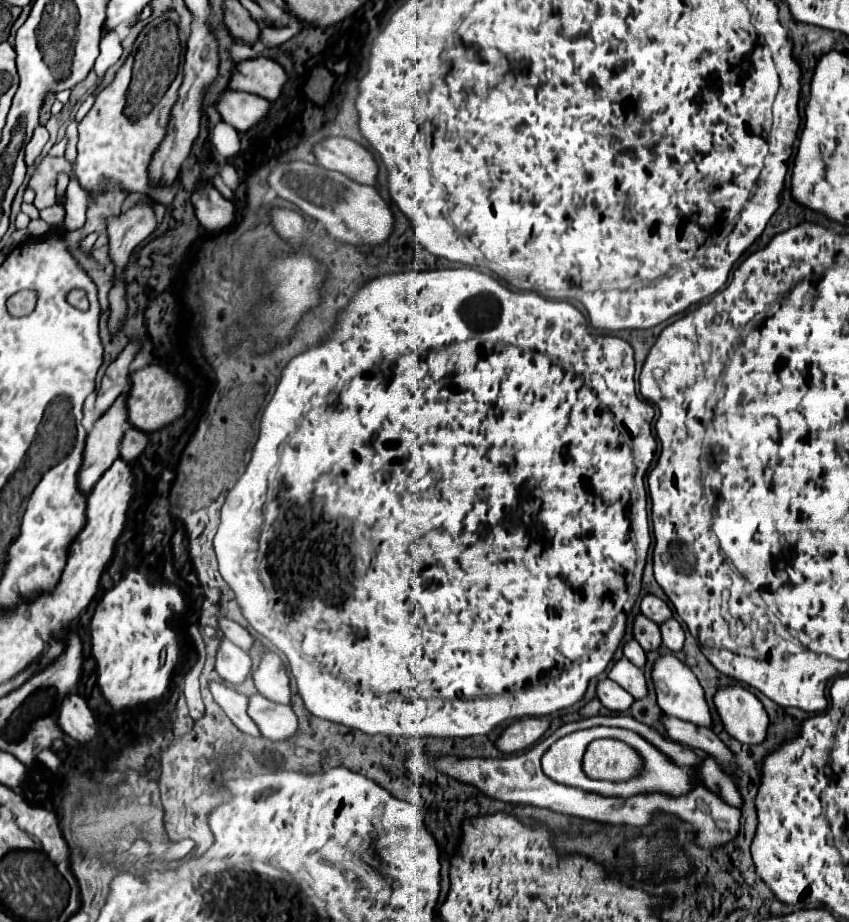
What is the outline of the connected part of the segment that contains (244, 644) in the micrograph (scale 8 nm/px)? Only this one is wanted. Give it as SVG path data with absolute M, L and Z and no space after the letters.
M220 618L220 630L222 630L222 634L230 640L230 642L234 642L236 646L240 646L242 650L250 650L252 648L252 644L254 644L254 638L240 626L240 624L236 624L236 622L232 622L232 620L228 620L228 618Z

